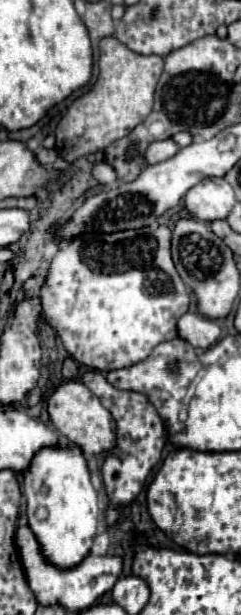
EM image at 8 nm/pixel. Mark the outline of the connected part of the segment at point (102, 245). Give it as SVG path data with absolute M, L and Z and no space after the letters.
M156 226L98 234L98 238L80 236L58 250L46 272L42 306L46 324L58 332L64 348L76 362L98 372L128 368L150 356L154 346L178 336L176 322L188 312L190 296L170 258L170 236L172 232L166 226Z

